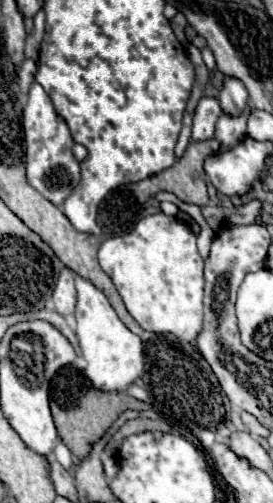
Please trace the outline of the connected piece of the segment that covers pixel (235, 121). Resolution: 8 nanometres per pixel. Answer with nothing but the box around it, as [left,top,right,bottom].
[214,109,250,153]

